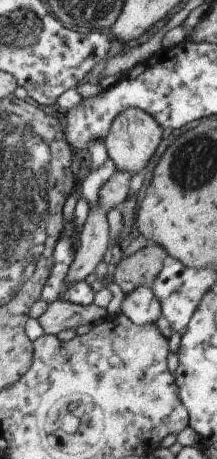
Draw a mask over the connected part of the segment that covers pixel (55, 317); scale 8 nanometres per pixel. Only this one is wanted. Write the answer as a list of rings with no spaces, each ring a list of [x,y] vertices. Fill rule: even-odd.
[[[56,298],[48,303],[44,312],[36,318],[43,335],[57,336],[62,330],[76,329],[78,326],[92,326],[107,318],[105,309],[96,304],[80,306],[66,298]]]

